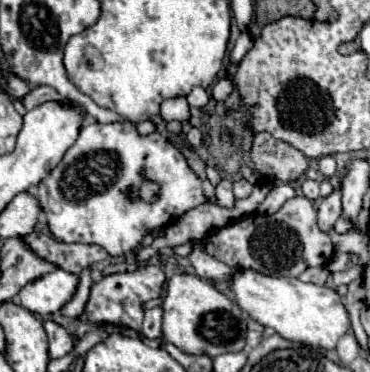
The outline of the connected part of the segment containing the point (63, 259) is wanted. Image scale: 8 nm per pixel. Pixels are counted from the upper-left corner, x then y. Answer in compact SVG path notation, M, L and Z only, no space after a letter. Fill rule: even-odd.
M30 232L28 236L22 238L38 258L70 272L70 274L80 274L82 268L92 266L108 256L106 250L94 244L64 244L54 240L48 234L40 232Z

